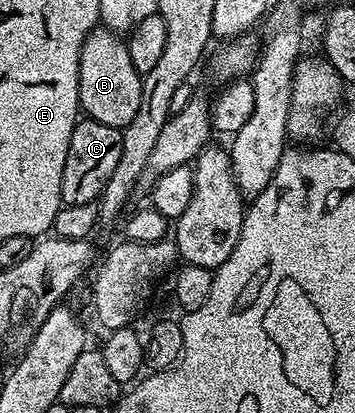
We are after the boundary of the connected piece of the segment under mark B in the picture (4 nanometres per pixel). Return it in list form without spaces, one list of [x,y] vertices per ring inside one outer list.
[[[98,25],[90,31],[83,41],[79,57],[80,110],[88,118],[124,129],[139,109],[142,78],[135,65],[131,65],[128,42],[118,32],[104,25]]]

